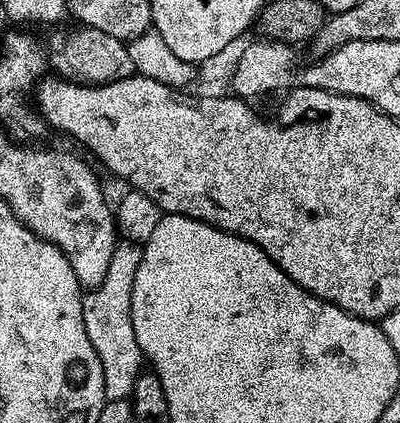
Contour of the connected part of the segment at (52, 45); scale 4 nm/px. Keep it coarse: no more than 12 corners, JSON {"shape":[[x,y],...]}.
{"shape":[[86,25],[48,39],[65,81],[105,85],[136,73],[124,39]]}

